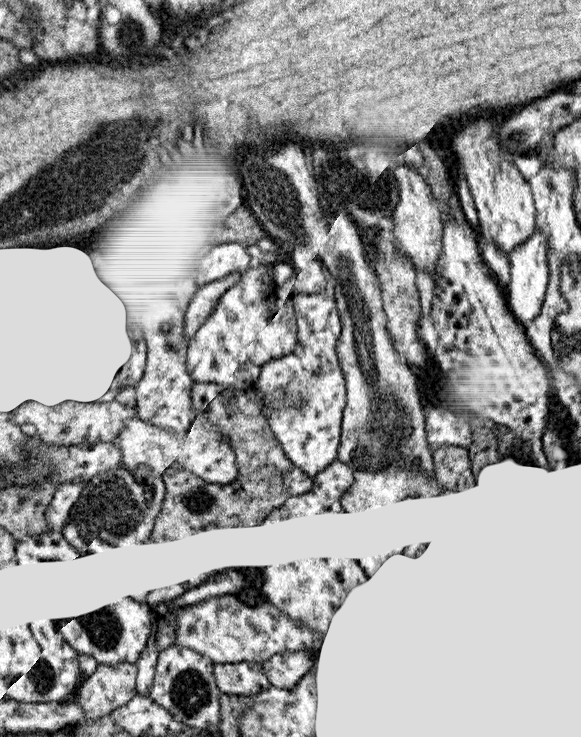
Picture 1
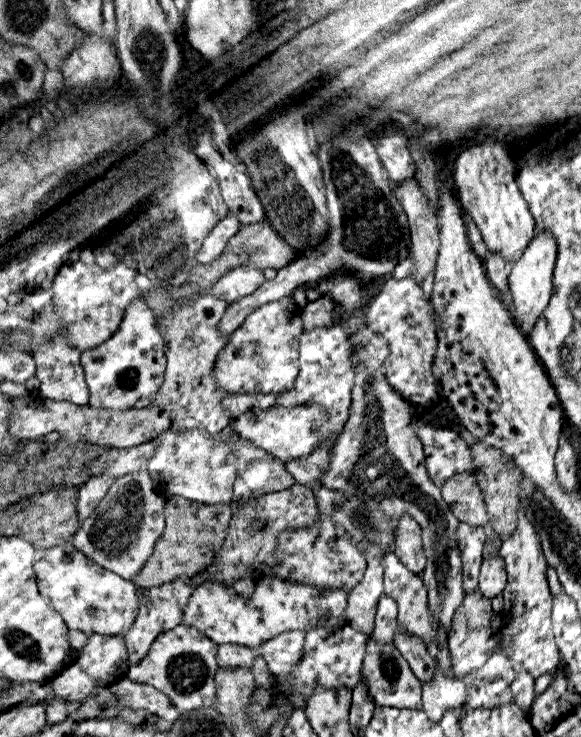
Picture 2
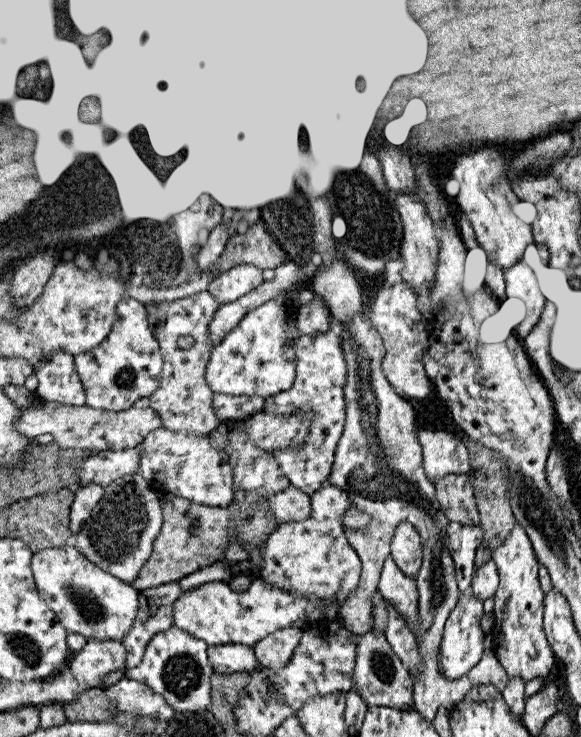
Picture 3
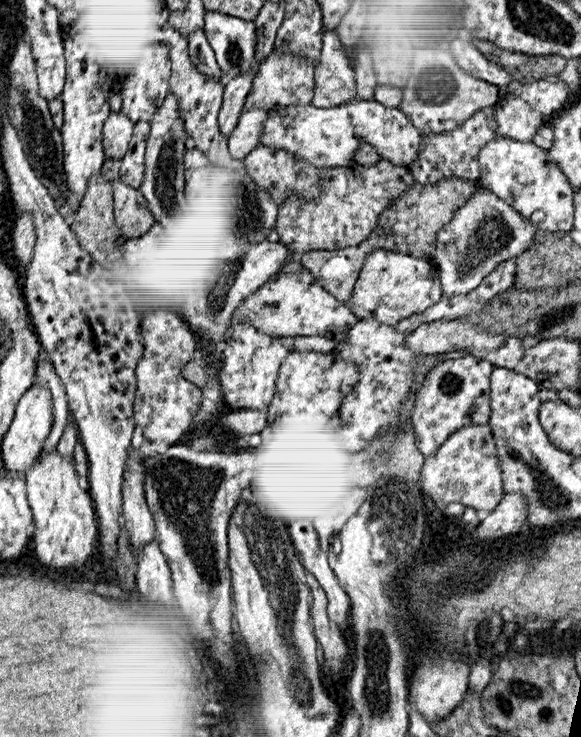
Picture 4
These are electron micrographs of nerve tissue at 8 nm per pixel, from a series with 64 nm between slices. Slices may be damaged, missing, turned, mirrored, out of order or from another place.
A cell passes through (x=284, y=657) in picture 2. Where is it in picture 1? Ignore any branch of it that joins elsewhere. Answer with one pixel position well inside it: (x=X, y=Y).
(x=282, y=672)

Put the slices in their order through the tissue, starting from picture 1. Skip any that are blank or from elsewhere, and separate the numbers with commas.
1, 3, 2, 4

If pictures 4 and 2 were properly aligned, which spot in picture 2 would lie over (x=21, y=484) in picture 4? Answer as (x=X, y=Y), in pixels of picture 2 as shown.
(x=538, y=212)

